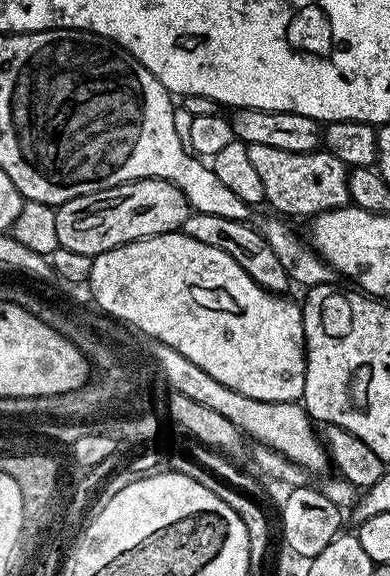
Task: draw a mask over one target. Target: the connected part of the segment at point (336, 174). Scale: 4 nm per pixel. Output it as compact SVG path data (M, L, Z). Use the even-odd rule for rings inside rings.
M247 145L249 159L265 186L265 201L272 204L284 217L307 216L314 218L321 212L348 207L351 195L347 185L346 164L333 153L316 150L305 154L289 154L289 150L277 150L270 146Z

